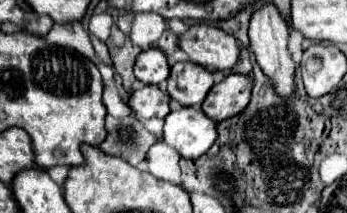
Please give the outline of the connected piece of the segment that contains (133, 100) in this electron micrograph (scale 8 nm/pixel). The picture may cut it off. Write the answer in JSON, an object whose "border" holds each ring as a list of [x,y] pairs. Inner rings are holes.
{"border":[[[143,86],[129,96],[129,106],[139,118],[165,118],[171,110],[169,102],[171,96],[159,86]]]}

